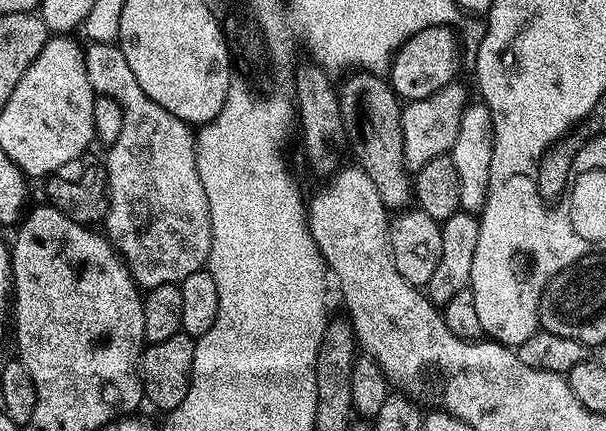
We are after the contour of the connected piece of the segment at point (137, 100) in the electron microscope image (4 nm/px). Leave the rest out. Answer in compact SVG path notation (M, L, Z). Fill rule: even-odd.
M87 43L81 59L94 93L115 99L123 112L120 136L114 144L109 145L107 152L110 153L104 156L108 189L105 235L126 261L126 267L134 275L139 289L149 290L165 284L181 285L188 274L196 274L207 267L212 246L210 207L194 161L195 133L191 125L168 114L164 106L152 102L152 98L140 90L140 82L136 82L117 43Z

